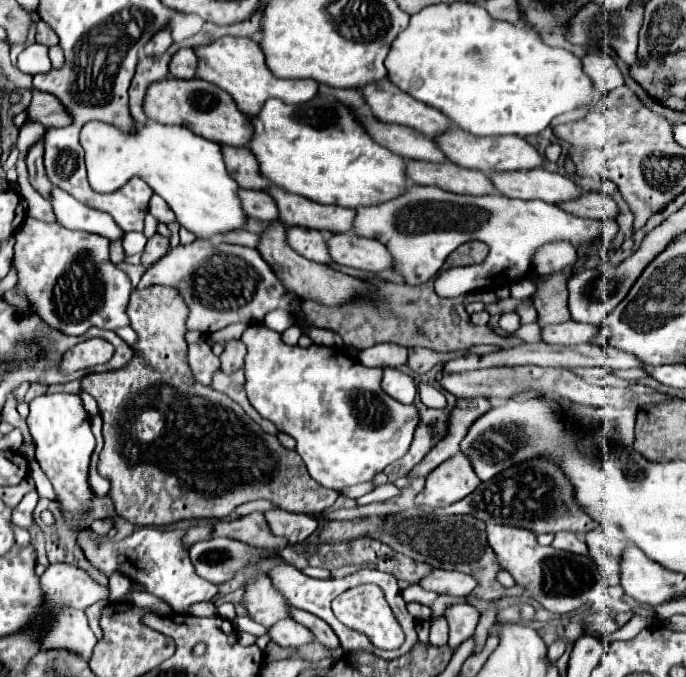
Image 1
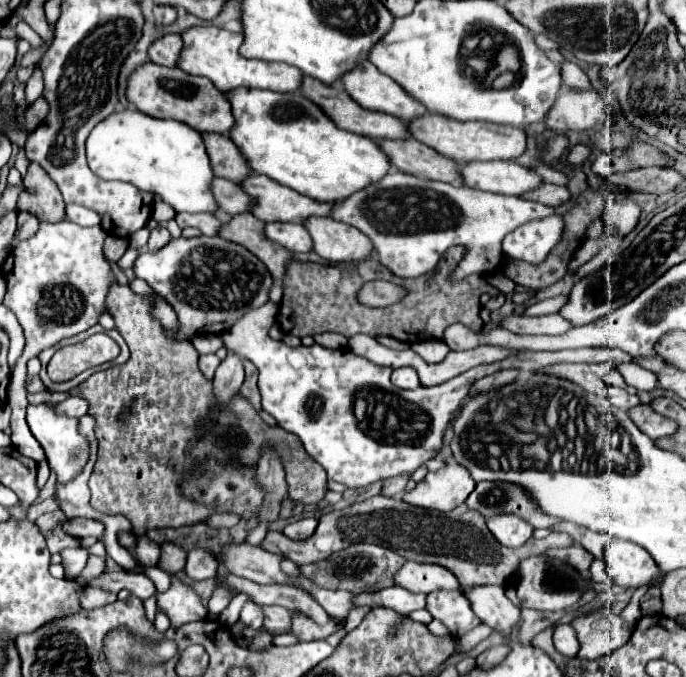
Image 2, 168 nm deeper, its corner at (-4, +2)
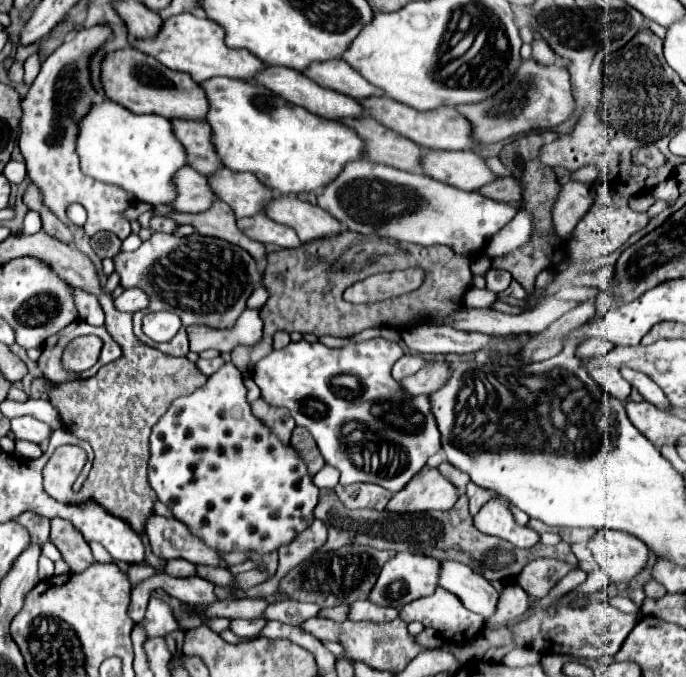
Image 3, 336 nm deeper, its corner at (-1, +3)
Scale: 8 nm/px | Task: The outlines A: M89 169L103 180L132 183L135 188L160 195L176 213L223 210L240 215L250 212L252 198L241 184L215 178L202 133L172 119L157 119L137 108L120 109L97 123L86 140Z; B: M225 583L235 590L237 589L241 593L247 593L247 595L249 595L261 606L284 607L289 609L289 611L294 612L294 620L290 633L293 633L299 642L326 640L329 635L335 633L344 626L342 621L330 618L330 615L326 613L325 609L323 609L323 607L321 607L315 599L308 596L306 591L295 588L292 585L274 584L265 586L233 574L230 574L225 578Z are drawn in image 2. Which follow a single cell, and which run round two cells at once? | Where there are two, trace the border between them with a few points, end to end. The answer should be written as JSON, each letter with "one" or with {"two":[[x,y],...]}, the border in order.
{"A":{"two":[[215,178],[211,184],[211,191],[218,202],[219,208]]},"B":{"two":[[294,613],[305,614],[322,625],[330,618]]}}

